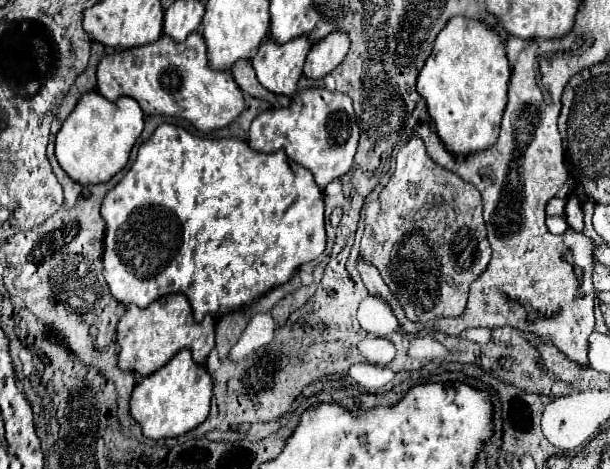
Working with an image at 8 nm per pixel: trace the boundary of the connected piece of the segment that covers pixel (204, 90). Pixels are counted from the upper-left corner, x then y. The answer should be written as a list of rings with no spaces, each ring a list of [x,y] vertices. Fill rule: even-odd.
[[[190,33],[184,43],[162,35],[156,43],[104,55],[96,67],[96,89],[110,101],[128,95],[140,103],[144,115],[182,117],[200,131],[222,129],[244,109],[242,91],[230,71],[210,67],[200,33]]]

